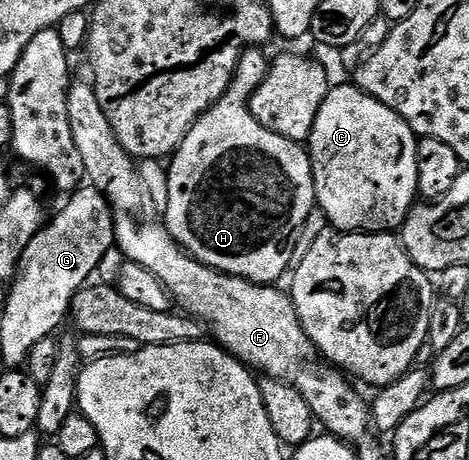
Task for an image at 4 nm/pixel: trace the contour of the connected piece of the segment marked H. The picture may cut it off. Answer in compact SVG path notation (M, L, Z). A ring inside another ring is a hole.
M251 47L242 57L242 61L236 70L236 76L226 89L226 93L216 102L209 111L197 119L194 126L186 133L182 145L176 150L175 155L171 156L168 167L168 204L164 207L163 222L166 224L168 232L172 238L184 248L188 254L192 255L199 263L205 263L208 267L213 267L215 271L222 271L225 275L237 275L239 279L249 279L251 283L262 283L265 285L275 284L276 279L280 279L289 274L298 252L296 243L300 240L300 233L308 226L313 218L312 210L317 210L316 186L314 185L314 173L312 172L312 156L301 144L290 141L278 133L270 133L266 125L258 125L258 121L252 116L252 110L248 107L248 100L256 92L256 86L264 79L264 74L268 72L270 63L266 58L265 52L258 47Z

